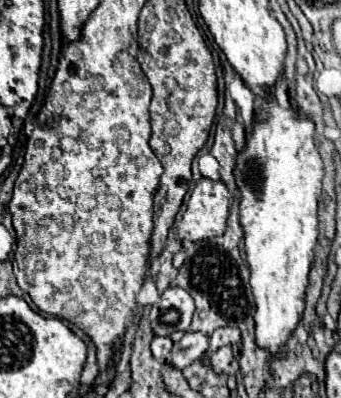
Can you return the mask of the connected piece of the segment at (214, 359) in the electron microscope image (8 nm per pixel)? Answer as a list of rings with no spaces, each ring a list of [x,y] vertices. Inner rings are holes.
[[[221,346],[219,350],[215,352],[207,352],[207,358],[209,358],[209,364],[215,372],[227,372],[227,366],[231,364],[233,360],[233,354],[231,354],[231,346]]]

